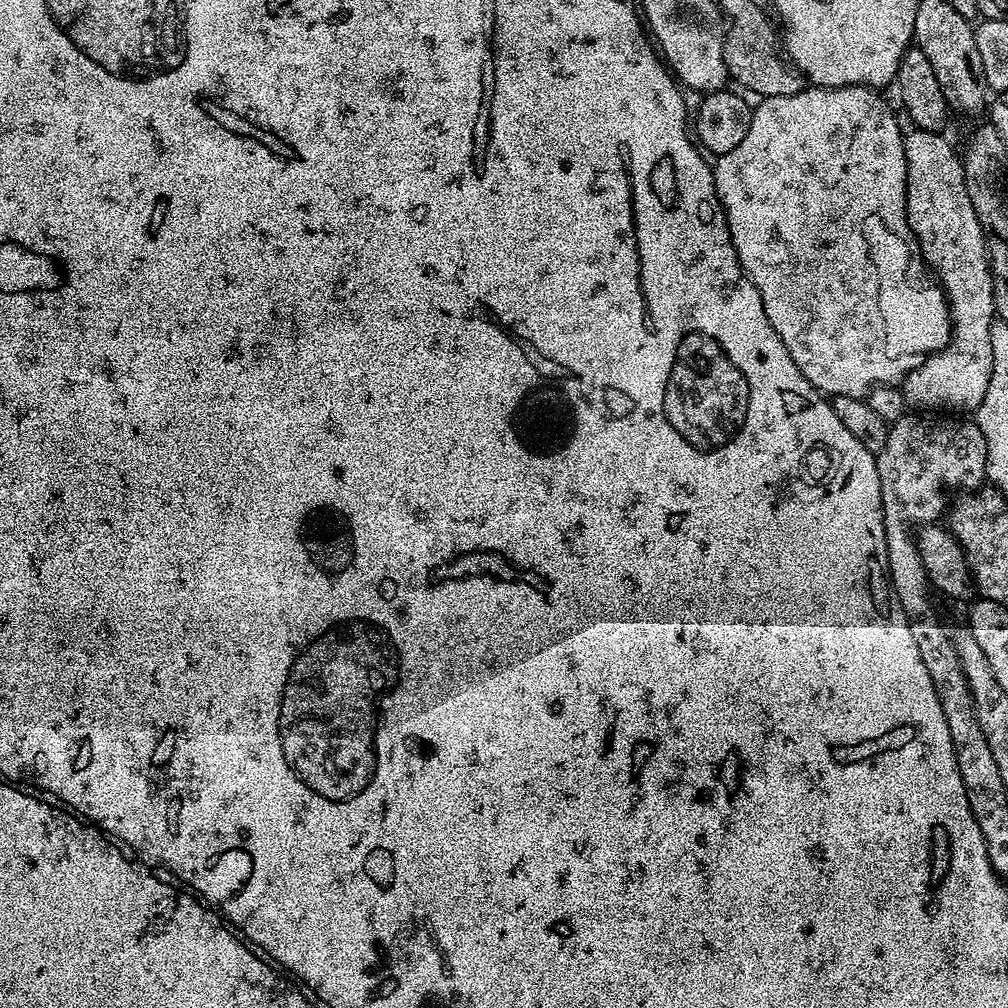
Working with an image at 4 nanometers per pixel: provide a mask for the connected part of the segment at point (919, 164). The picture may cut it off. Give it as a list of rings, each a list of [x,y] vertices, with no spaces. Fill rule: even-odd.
[[[916,132],[905,136],[904,153],[906,154],[906,186],[908,187],[908,197],[906,198],[906,210],[908,211],[908,221],[912,227],[912,232],[916,235],[916,240],[920,244],[920,252],[924,255],[927,267],[934,273],[939,285],[944,289],[944,297],[948,299],[948,309],[952,315],[952,337],[950,342],[940,352],[935,352],[932,356],[927,356],[922,363],[910,375],[904,377],[902,381],[902,391],[904,393],[905,405],[914,407],[916,410],[927,410],[932,414],[972,414],[977,406],[986,398],[986,386],[990,386],[990,374],[994,370],[994,350],[990,346],[990,330],[997,319],[996,307],[994,306],[994,286],[992,285],[992,271],[988,265],[988,242],[984,239],[984,231],[978,222],[978,214],[974,214],[974,202],[970,202],[970,194],[966,190],[966,178],[964,177],[964,161],[961,153],[952,149],[950,141],[940,132]]]

